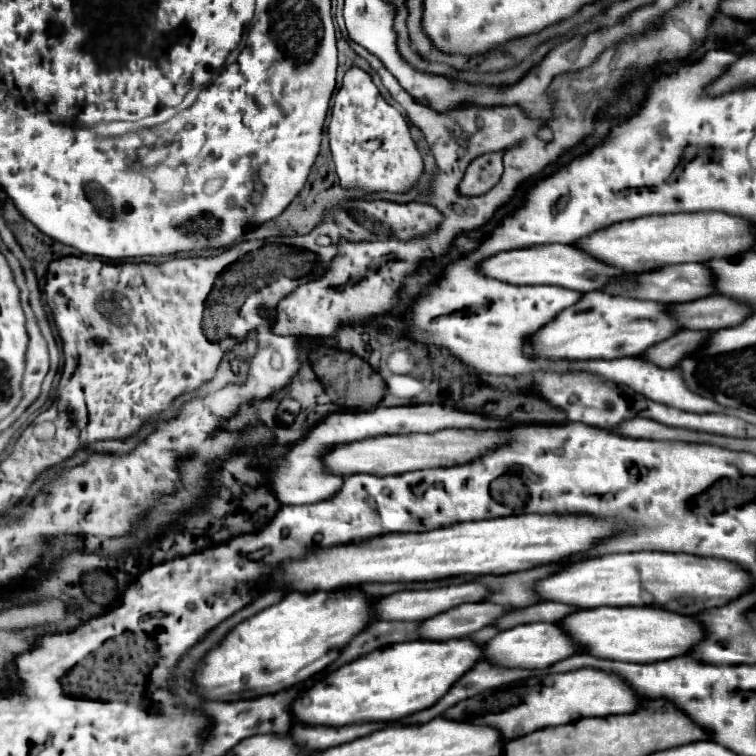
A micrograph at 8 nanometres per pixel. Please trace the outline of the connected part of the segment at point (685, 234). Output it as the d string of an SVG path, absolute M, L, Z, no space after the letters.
M674 213L674 215L650 215L638 217L634 221L620 221L618 225L610 225L610 229L598 229L598 233L590 233L590 237L582 237L582 241L572 243L578 249L586 249L590 257L598 257L598 261L612 265L624 273L646 273L660 269L664 265L679 263L702 263L712 257L732 257L736 253L748 251L754 243L754 227L734 215L726 213Z

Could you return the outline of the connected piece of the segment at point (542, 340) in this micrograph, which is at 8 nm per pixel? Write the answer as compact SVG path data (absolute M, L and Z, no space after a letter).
M590 291L580 297L578 303L564 309L560 315L556 315L548 325L538 329L534 337L526 341L526 357L542 357L542 359L616 359L616 357L638 357L654 343L668 339L670 335L678 333L678 327L674 319L668 315L668 305L654 303L654 301L638 301L628 297L612 297L600 291Z

